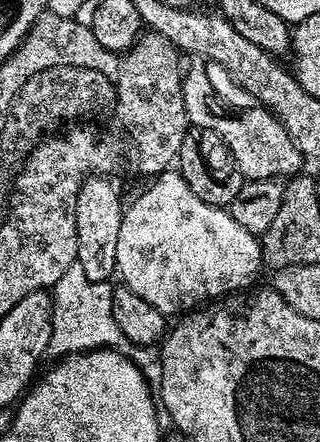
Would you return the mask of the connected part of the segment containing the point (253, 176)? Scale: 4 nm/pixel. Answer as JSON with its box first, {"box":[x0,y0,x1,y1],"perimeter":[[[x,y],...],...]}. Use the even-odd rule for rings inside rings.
{"box":[181,62,302,180],"perimeter":[[[193,62],[186,67],[181,81],[183,102],[194,129],[206,128],[214,132],[225,143],[227,151],[233,155],[236,171],[250,180],[272,180],[298,175],[302,171],[301,151],[291,142],[284,126],[273,117],[272,112],[260,106],[245,108],[242,112],[217,112],[217,96],[213,93],[213,80],[205,73],[206,65]]]}

